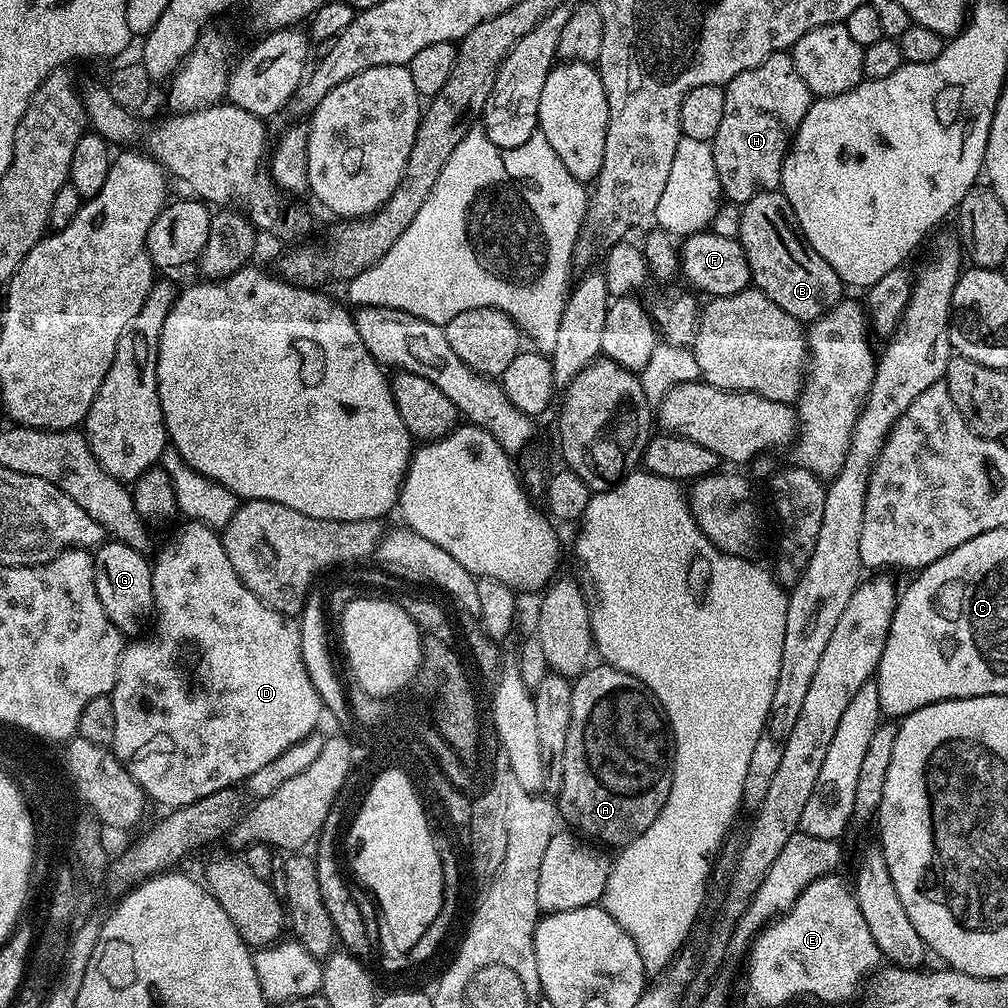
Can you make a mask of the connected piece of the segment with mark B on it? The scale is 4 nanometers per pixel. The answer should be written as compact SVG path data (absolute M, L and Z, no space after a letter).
M783 191L760 192L745 202L740 208L738 239L752 271L752 284L794 319L801 322L817 320L845 299L844 281L834 266L808 244Z

